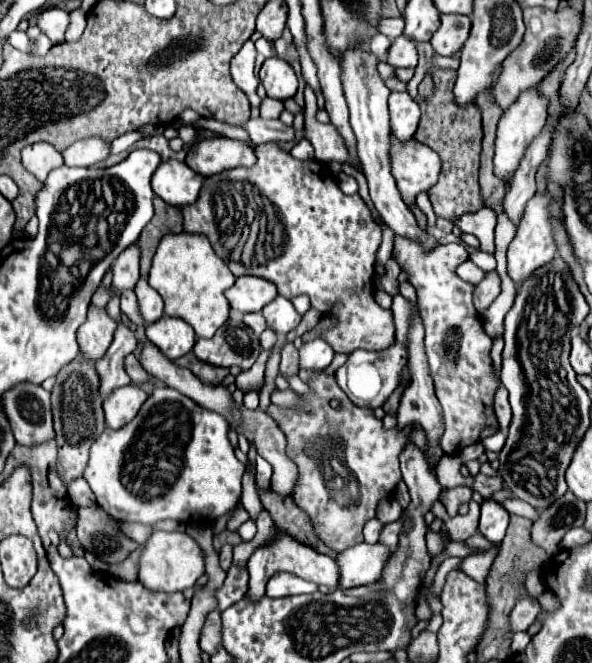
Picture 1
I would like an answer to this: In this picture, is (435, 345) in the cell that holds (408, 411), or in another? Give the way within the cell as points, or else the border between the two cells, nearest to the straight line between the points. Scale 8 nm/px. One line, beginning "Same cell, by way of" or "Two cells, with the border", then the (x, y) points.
Two cells, with the border (418, 318), (422, 320), (425, 329), (423, 344), (429, 365), (429, 374), (434, 384), (436, 397), (441, 405), (443, 431)

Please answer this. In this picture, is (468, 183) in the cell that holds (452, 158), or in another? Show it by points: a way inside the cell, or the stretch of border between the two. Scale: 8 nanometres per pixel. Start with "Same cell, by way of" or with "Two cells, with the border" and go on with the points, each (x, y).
Same cell, by way of (468, 170)

